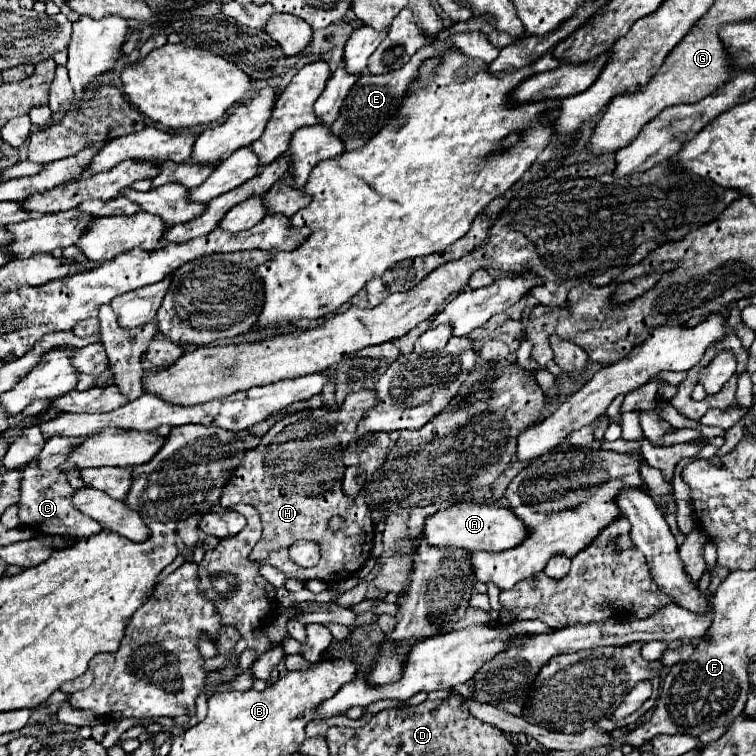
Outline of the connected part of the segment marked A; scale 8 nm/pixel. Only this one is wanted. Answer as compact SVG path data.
M459 501L449 509L437 511L433 517L425 521L423 537L435 547L463 547L467 551L507 551L525 541L527 525L505 507L495 503L465 503Z

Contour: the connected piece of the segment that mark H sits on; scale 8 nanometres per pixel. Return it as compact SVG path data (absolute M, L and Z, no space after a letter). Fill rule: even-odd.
M363 389L351 393L339 409L349 411L349 421L337 423L337 427L329 433L321 433L301 441L251 449L241 459L241 465L233 469L219 499L219 505L231 507L235 503L249 503L259 511L263 535L249 553L253 561L257 561L259 565L273 565L283 571L285 577L295 577L299 581L321 579L325 583L343 581L365 565L375 539L375 527L369 515L371 509L364 497L347 497L341 489L341 483L345 473L343 469L347 469L349 465L363 465L370 478L381 467L381 463L385 463L391 443L387 433L373 433L363 439L353 437L357 423L375 403L377 397L373 391ZM335 515L343 519L343 527L339 531L329 531L329 521ZM299 539L315 541L321 547L321 559L313 569L303 569L289 559L289 547Z

